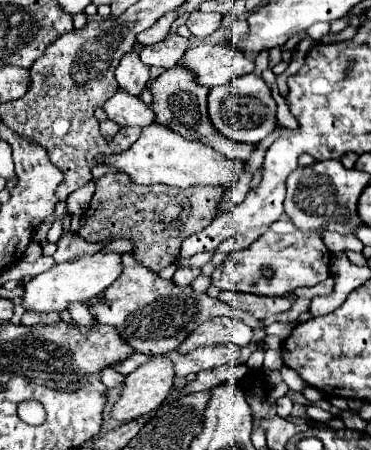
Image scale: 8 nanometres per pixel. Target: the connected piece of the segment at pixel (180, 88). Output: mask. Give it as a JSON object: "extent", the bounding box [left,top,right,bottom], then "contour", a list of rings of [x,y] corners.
{"extent":[151,66,257,162],"contour":[[[179,66],[165,70],[151,84],[151,92],[153,92],[151,110],[155,112],[155,122],[169,126],[173,132],[181,134],[183,138],[199,140],[205,146],[211,146],[217,152],[225,154],[227,158],[235,158],[235,160],[243,160],[243,162],[249,160],[249,156],[257,148],[257,146],[249,146],[249,144],[237,144],[237,142],[225,138],[223,134],[219,134],[217,130],[213,130],[215,126],[209,122],[209,112],[207,112],[207,92],[209,90],[205,90],[203,86],[197,86],[197,82],[193,82],[193,74],[189,74],[189,70],[185,72]]]}

